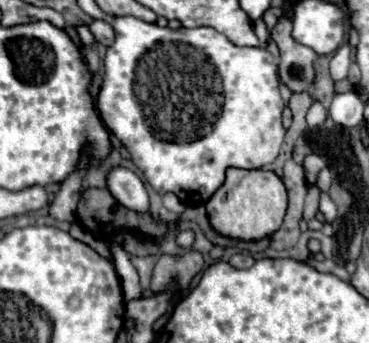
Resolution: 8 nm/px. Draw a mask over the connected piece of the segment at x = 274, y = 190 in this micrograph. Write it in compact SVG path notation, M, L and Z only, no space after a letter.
M228 169L224 185L210 197L206 211L210 223L216 231L228 237L256 241L272 235L280 229L288 209L288 193L284 181L274 171L248 171L248 169Z

